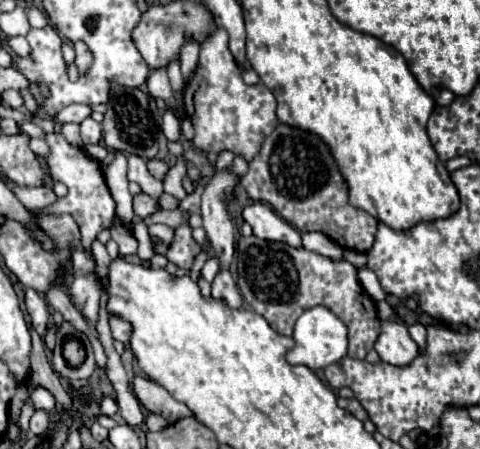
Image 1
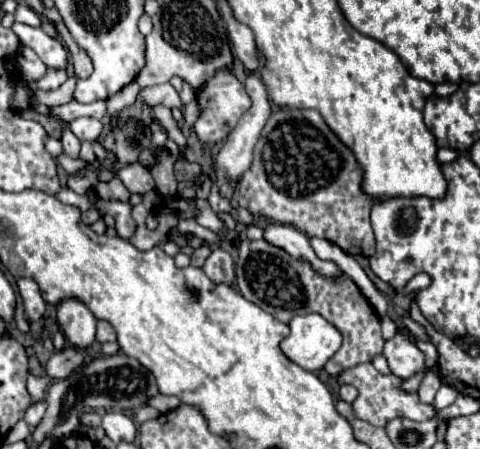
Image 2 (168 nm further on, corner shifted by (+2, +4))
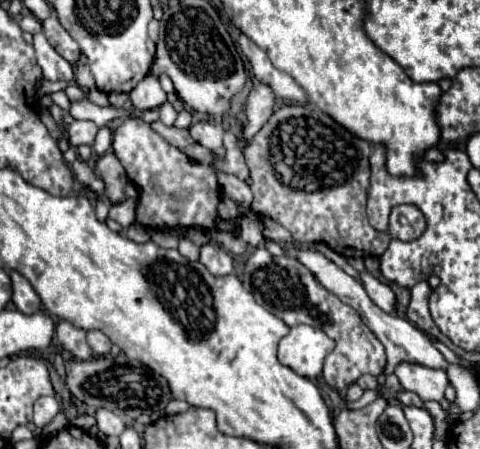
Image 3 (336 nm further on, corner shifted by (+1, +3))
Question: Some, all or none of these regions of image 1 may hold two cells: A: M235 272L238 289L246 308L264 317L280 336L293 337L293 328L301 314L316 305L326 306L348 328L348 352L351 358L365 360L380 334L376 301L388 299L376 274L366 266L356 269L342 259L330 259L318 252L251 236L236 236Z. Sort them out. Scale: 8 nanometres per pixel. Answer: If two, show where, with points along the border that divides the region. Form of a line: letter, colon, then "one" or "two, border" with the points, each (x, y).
A: two, border (358, 269), (357, 278), (361, 288), (375, 301)

